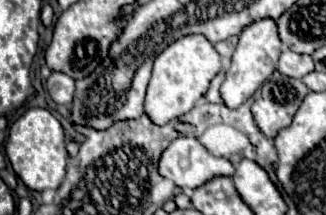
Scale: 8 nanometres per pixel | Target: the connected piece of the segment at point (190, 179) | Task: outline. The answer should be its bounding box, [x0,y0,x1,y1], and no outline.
[158,136,234,190]

